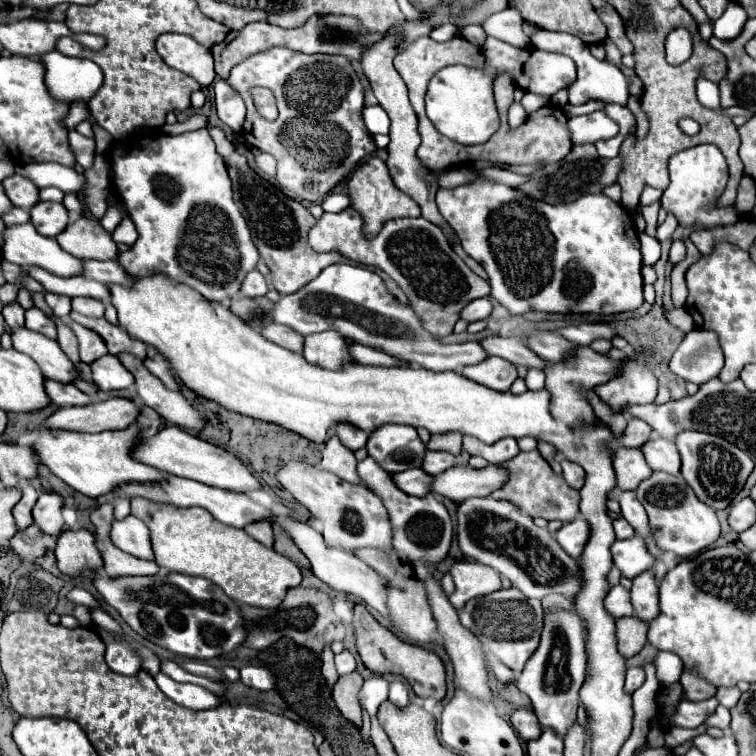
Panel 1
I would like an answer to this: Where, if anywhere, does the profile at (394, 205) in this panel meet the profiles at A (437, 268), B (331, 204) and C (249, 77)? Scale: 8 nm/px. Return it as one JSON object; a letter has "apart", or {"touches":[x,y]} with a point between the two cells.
{"A":{"touches":[383,223]},"B":{"touches":[349,198]},"C":{"touches":[357,165]}}

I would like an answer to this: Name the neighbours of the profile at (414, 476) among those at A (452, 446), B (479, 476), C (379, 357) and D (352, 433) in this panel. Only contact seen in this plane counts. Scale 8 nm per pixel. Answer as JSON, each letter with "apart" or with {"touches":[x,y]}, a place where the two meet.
{"A":"apart","B":{"touches":[431,485]},"C":"apart","D":"apart"}

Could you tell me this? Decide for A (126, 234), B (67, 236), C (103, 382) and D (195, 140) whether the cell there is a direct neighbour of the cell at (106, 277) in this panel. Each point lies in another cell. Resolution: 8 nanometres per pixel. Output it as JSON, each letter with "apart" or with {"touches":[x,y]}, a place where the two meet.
{"A":"apart","B":{"touches":[99,260]},"C":"apart","D":{"touches":[123,268]}}

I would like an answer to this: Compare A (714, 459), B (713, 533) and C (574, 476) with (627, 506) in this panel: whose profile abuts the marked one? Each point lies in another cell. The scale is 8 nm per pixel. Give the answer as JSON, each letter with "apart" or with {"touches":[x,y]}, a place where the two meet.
{"A":"apart","B":{"touches":[648,523]},"C":"apart"}

